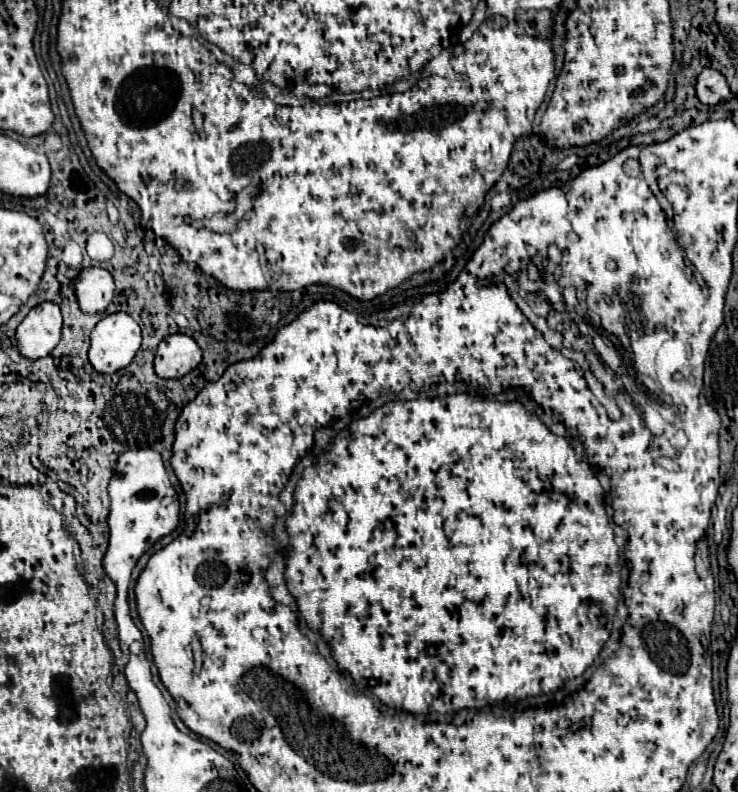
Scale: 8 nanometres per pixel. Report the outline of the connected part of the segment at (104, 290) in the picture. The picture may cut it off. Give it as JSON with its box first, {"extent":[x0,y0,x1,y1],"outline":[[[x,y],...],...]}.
{"extent":[75,269,115,315],"outline":[[[83,269],[75,281],[75,293],[81,311],[95,315],[103,313],[113,299],[115,283],[105,269]]]}

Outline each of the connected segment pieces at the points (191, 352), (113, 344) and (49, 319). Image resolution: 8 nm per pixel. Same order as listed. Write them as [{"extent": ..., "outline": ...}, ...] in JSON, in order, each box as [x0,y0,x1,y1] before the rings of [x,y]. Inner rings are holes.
[{"extent":[155,333,201,379],"outline":[[[175,333],[165,337],[155,353],[155,373],[163,379],[179,379],[201,363],[201,349],[193,337]]]},{"extent":[89,313,141,375],"outline":[[[127,313],[105,315],[91,331],[89,361],[95,371],[107,375],[131,365],[141,347],[141,329]]]},{"extent":[17,301,61,359],"outline":[[[45,301],[29,311],[29,315],[17,327],[17,349],[27,359],[47,357],[61,339],[61,309],[59,305]]]}]

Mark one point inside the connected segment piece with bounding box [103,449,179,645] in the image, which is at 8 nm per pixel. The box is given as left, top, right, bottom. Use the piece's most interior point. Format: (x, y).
(144, 507)

